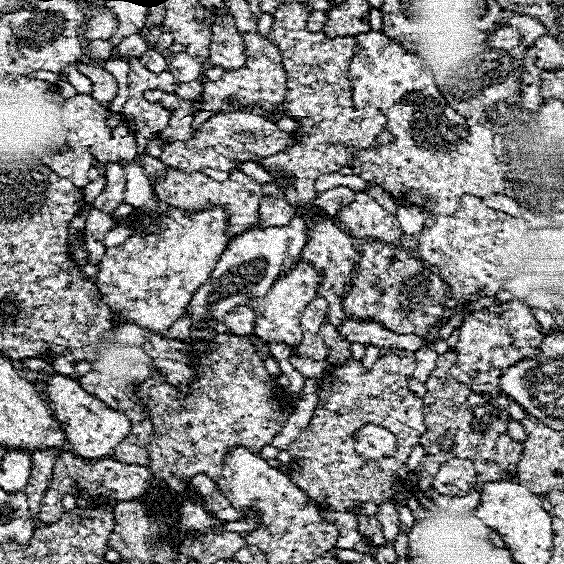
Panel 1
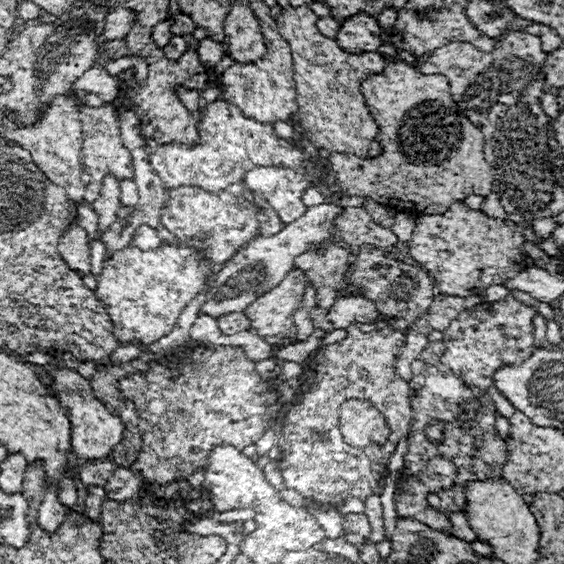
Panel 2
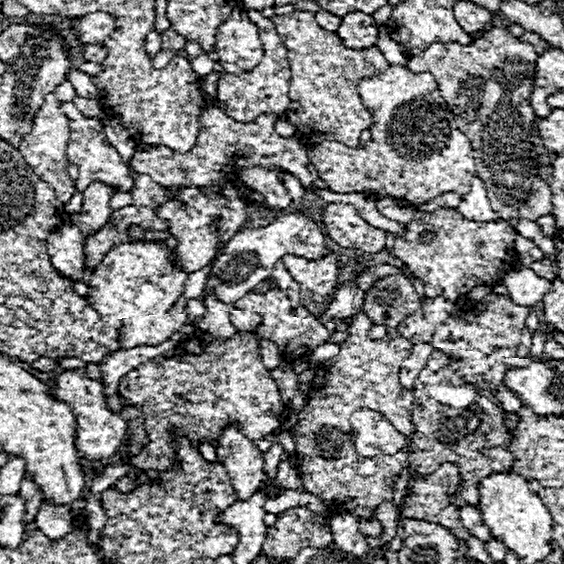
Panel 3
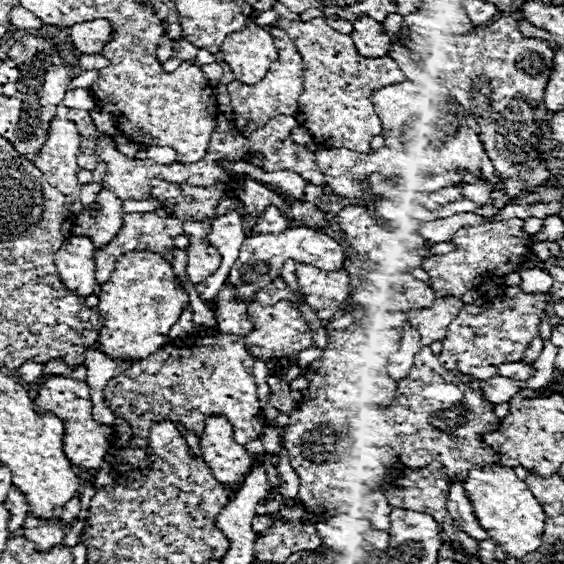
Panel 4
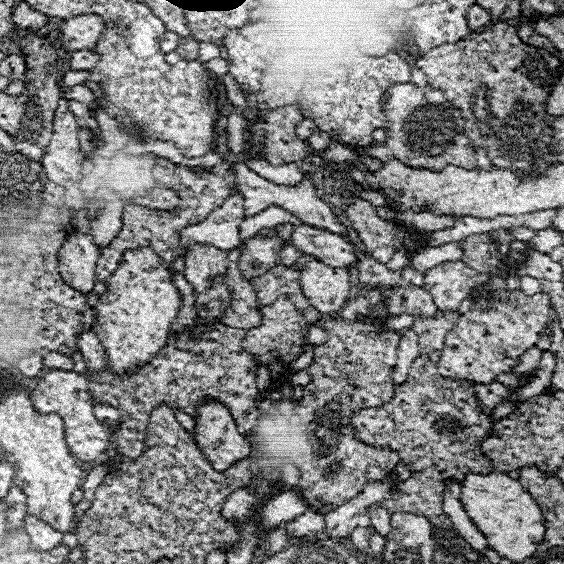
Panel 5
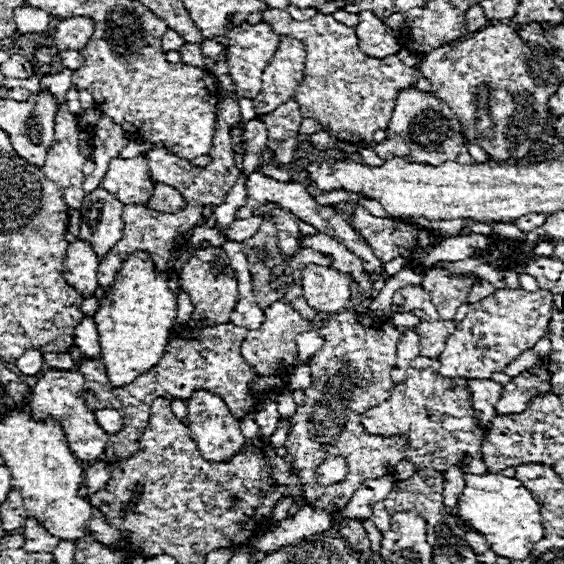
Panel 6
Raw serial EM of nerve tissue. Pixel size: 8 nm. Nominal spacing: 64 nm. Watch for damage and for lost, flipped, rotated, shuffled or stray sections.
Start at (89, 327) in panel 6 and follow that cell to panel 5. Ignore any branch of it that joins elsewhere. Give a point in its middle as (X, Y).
(94, 353)

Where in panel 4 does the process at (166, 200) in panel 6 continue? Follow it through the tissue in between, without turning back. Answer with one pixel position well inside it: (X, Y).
(129, 206)

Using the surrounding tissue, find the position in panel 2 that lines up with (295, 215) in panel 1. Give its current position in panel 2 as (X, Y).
(287, 229)

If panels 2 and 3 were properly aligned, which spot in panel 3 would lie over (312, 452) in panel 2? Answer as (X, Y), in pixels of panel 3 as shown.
(323, 457)

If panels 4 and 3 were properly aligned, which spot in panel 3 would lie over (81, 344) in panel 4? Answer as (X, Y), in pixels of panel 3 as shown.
(92, 338)

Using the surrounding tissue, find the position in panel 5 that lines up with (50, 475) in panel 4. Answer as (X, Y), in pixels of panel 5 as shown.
(51, 469)

